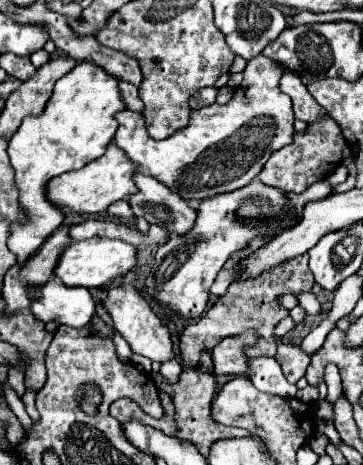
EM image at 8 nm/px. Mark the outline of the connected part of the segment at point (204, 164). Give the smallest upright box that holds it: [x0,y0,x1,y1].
[114,55,294,201]

